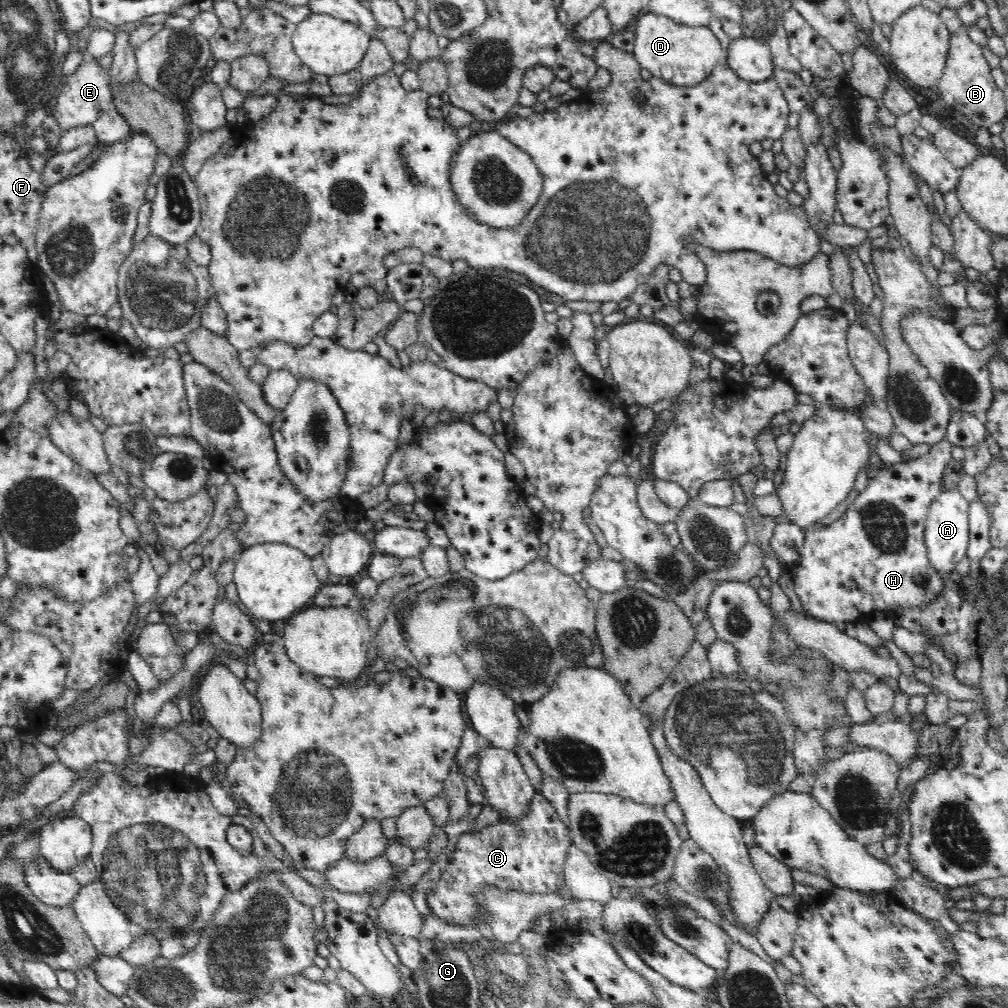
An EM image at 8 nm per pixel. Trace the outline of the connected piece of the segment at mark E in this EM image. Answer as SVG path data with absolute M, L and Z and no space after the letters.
M91 56L90 60L83 60L76 71L67 78L59 92L53 116L62 132L78 126L94 126L102 114L115 109L113 102L110 68L103 68L100 66L100 58Z

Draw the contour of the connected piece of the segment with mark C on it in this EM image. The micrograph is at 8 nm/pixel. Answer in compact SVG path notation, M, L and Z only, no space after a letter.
M535 792L524 814L504 816L496 826L482 828L475 834L472 829L466 830L456 838L456 844L448 848L448 864L442 868L436 887L425 895L424 907L440 923L482 926L487 922L484 890L496 888L524 895L558 892L565 883L565 866L572 845L568 823L542 793Z

